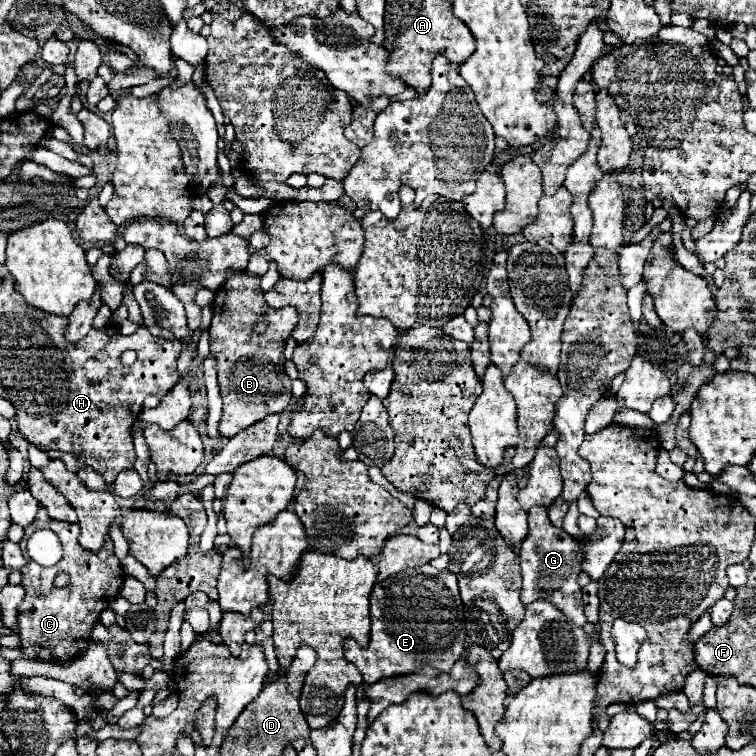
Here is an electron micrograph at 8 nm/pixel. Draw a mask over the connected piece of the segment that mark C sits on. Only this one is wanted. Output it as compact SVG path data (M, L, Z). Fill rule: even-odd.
M44 507L38 511L38 517L30 525L28 535L30 531L34 533L38 529L52 529L64 545L64 555L60 563L56 563L54 567L42 567L36 561L28 559L28 565L22 569L22 583L20 583L26 589L26 599L22 603L24 621L20 621L18 627L12 631L20 635L22 639L20 649L26 659L40 659L40 661L46 659L64 661L70 657L74 659L92 641L90 629L100 617L100 613L108 609L110 603L116 599L116 593L120 591L124 581L124 571L116 557L108 557L106 561L102 561L96 553L88 553L84 547L80 547L78 525L50 519ZM60 571L70 573L70 585L66 589L58 589L52 583L56 573Z

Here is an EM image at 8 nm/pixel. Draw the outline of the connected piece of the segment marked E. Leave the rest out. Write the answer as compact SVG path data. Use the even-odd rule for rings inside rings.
M430 565L396 573L378 583L370 593L372 631L366 647L344 641L344 657L358 667L366 685L380 679L412 673L424 665L450 671L464 653L464 605L458 595L456 575Z

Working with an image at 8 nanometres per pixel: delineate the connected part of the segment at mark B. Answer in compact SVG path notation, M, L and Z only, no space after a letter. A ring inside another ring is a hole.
M228 269L226 281L216 291L212 303L212 323L208 333L210 351L216 357L220 393L224 399L222 419L218 425L218 431L224 437L234 437L270 413L286 411L292 401L292 379L284 371L284 343L298 323L298 313L292 307L268 307L260 279L260 275L250 275L248 271ZM260 315L268 317L268 329L262 335L256 335L252 325Z

